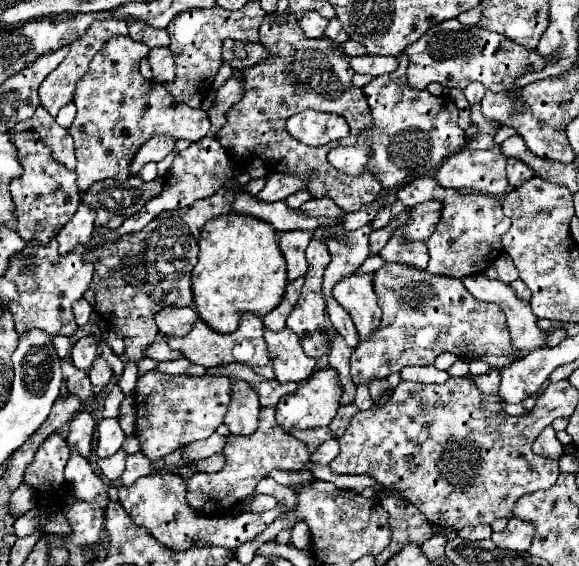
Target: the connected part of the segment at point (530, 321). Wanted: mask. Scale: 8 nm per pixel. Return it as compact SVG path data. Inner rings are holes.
M484 274L478 276L466 276L462 278L464 286L470 290L472 296L484 302L496 302L500 310L506 314L512 344L520 350L538 350L546 348L544 332L538 328L538 318L534 316L530 302L520 300L516 292L500 282L500 280L488 280Z

